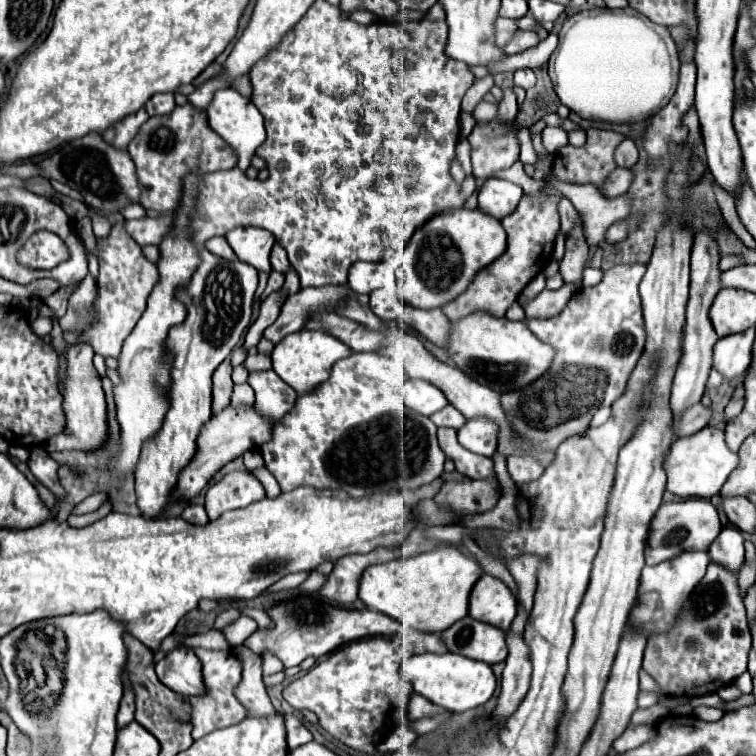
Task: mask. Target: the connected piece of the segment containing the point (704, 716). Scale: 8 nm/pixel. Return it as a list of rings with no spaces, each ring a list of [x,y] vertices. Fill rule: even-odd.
[[[698,706],[694,710],[694,714],[700,718],[700,720],[720,720],[724,716],[724,712],[720,708],[710,708],[710,706]]]

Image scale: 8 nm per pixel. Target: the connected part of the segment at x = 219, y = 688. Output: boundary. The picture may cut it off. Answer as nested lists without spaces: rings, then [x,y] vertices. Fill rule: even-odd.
[[[194,648],[194,654],[202,662],[204,682],[208,684],[208,690],[210,690],[210,694],[206,698],[190,698],[190,702],[194,706],[192,738],[200,740],[202,736],[206,736],[212,730],[220,730],[220,728],[228,728],[228,726],[240,724],[248,716],[248,710],[234,694],[236,686],[242,682],[242,664],[238,662],[238,658],[234,658],[234,654],[230,654],[230,650]]]

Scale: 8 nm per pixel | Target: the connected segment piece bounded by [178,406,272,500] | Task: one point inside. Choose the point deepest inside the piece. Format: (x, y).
(227, 435)

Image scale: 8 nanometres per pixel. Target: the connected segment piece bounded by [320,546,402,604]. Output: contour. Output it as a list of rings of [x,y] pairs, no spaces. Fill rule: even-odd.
[[[400,546],[396,548],[376,548],[368,554],[350,554],[336,562],[334,570],[328,574],[328,582],[322,586],[320,594],[336,604],[350,604],[358,598],[358,584],[360,576],[370,564],[386,562],[402,558]]]

